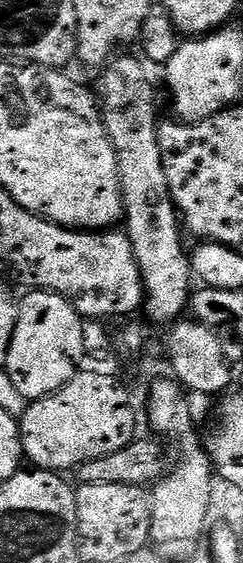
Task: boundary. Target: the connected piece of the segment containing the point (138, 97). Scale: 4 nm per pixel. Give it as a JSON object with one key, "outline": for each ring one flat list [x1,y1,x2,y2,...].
{"outline":[[115,56,101,70,99,77,102,78,96,88,96,100,102,111,102,122,116,151,122,187,124,229,130,234,134,258,142,276,144,314,148,320,170,327,185,314,182,313,185,309,187,312,192,301,191,254,188,245,186,249,182,242,184,226,168,187,168,175,164,171,158,138,160,116,158,101,154,98,154,85,146,74,147,66,137,56,122,56]]}

